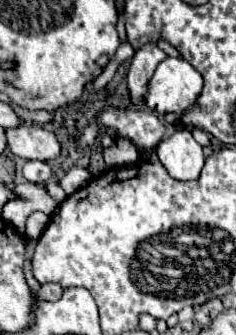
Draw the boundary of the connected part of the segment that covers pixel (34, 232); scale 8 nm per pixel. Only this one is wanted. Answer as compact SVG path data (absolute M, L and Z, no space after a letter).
M33 213L33 215L29 217L29 239L37 240L49 221L50 218L44 213Z

